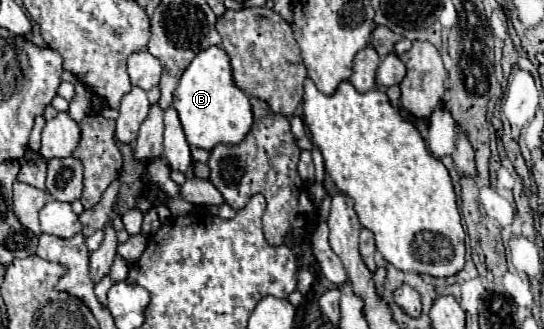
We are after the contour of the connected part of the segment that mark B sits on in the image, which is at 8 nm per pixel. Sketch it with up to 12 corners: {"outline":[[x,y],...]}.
{"outline":[[202,50],[174,104],[188,142],[240,144],[252,104],[230,56]]}

